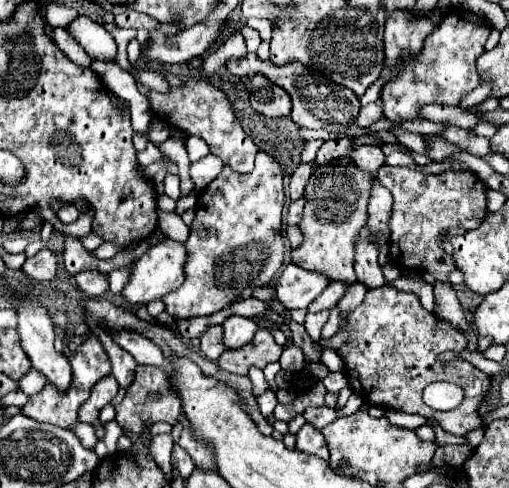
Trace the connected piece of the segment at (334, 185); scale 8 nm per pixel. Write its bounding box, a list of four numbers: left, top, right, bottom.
[291,160,373,286]

